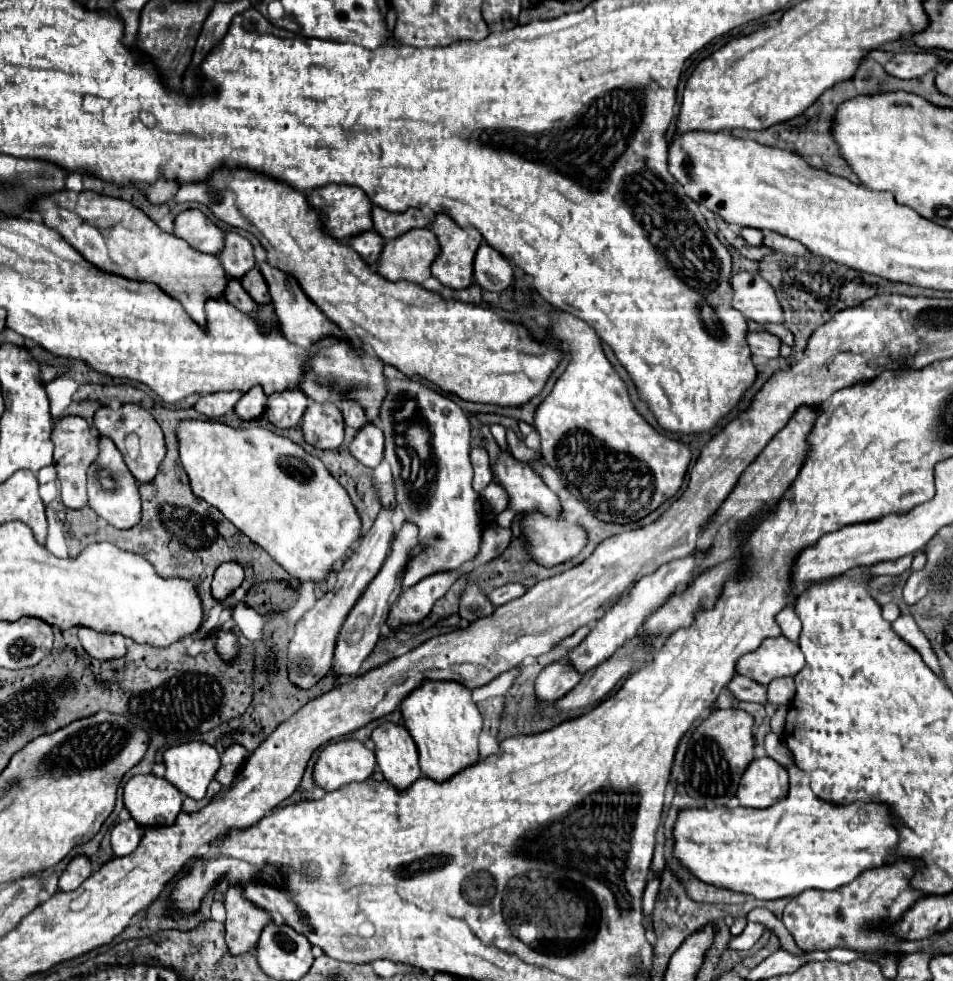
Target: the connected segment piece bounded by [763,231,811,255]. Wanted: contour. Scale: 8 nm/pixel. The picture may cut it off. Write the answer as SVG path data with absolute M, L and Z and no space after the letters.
M771 231L765 233L763 245L769 249L775 249L775 251L781 251L781 253L789 253L789 255L811 255L801 243L789 239L789 237L783 237L779 233L771 233Z

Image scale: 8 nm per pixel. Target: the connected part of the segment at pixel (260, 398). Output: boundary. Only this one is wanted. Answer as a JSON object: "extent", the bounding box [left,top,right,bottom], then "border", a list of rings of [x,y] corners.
{"extent":[235,387,267,421],"border":[[[251,387],[251,391],[247,391],[235,405],[235,413],[243,421],[253,421],[265,413],[265,405],[267,405],[267,395],[263,393],[263,387]]]}

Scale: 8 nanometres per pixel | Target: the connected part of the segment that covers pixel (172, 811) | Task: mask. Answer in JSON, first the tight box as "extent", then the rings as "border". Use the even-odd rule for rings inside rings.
{"extent":[123,775,183,827],"border":[[[135,775],[125,783],[123,789],[123,801],[127,811],[133,815],[133,819],[141,825],[141,827],[153,827],[157,823],[159,817],[165,819],[167,825],[171,825],[175,821],[175,817],[181,811],[183,805],[183,795],[179,793],[179,789],[175,785],[171,785],[167,779],[163,777],[155,777],[155,775]]]}

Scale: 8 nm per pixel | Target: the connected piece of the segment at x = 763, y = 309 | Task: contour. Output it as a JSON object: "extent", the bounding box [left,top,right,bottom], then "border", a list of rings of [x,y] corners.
{"extent":[731,273,783,323],"border":[[[735,273],[731,277],[733,309],[757,323],[783,323],[783,309],[773,287],[759,273]]]}

